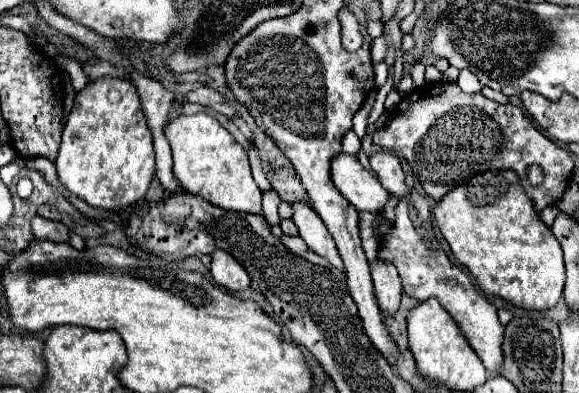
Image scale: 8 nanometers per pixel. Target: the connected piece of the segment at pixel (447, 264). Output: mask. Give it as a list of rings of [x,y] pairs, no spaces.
[[[402,199],[394,211],[396,211],[396,221],[386,237],[386,247],[378,251],[378,257],[392,261],[396,265],[400,279],[402,279],[404,293],[408,293],[410,297],[414,297],[418,301],[426,301],[428,297],[438,297],[438,301],[444,305],[444,309],[448,309],[448,313],[460,325],[462,333],[466,335],[468,343],[482,359],[484,367],[492,375],[498,375],[502,357],[504,357],[504,353],[502,353],[504,325],[498,321],[496,307],[482,293],[478,293],[478,289],[472,285],[470,277],[458,265],[452,265],[452,261],[448,259],[448,255],[442,249],[430,251],[424,245],[422,237],[418,235],[418,231],[414,229],[414,225],[410,221],[410,207],[408,207],[406,199]]]

